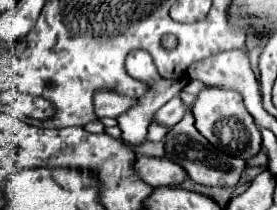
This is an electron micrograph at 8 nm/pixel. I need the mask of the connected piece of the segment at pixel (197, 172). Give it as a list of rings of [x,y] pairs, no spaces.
[[[180,94],[182,98],[182,104],[188,108],[186,116],[168,130],[168,134],[164,136],[164,144],[166,144],[166,158],[174,160],[176,164],[180,164],[186,174],[198,182],[198,184],[206,184],[206,186],[236,186],[238,180],[240,180],[240,172],[246,170],[246,164],[242,158],[236,158],[236,156],[230,156],[230,154],[224,154],[220,152],[218,148],[214,148],[196,128],[194,128],[194,116],[190,112],[196,96],[190,96],[190,94]]]

